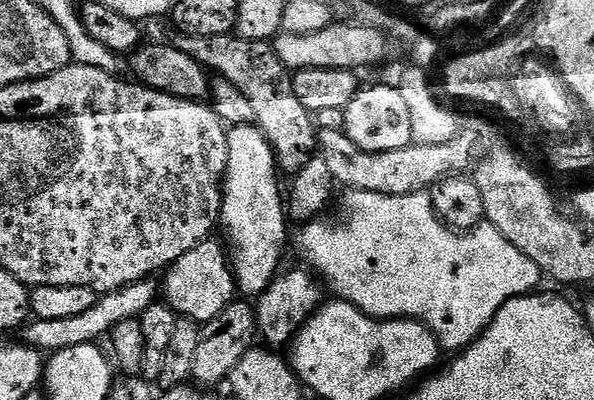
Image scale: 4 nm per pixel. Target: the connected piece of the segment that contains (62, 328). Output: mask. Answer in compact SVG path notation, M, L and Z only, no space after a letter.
M157 281L133 282L131 286L114 290L111 294L101 295L98 302L92 304L92 308L88 308L88 312L83 312L81 316L68 316L64 320L34 318L27 322L20 331L21 345L32 346L35 350L43 352L53 352L64 348L76 348L76 344L97 343L105 339L114 326L120 324L120 320L141 319L142 313L154 305L159 294L160 286Z

